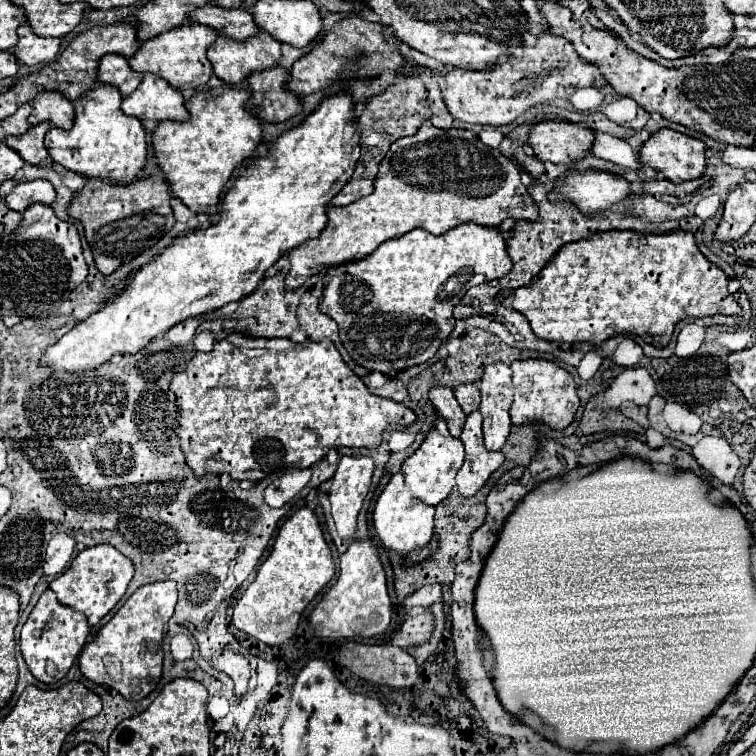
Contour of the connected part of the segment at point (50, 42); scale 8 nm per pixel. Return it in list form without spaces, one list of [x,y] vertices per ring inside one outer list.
[[[30,25],[18,27],[18,45],[14,47],[14,55],[20,63],[26,65],[38,65],[38,63],[50,63],[56,59],[60,51],[60,39],[44,39],[38,37]]]

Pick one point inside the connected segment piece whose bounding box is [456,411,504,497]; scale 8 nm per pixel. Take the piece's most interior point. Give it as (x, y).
(480, 463)

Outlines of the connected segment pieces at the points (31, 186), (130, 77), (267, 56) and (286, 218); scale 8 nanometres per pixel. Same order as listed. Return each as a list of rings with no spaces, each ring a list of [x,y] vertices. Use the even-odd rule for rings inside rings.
[[[34,179],[34,181],[24,181],[14,187],[10,195],[6,195],[6,205],[14,211],[26,211],[28,205],[32,203],[46,203],[56,199],[56,189],[50,185],[46,179]]]
[[[104,55],[98,67],[98,81],[116,85],[124,97],[134,93],[138,89],[138,83],[142,81],[142,73],[134,71],[128,65],[128,59],[122,55]]]
[[[268,33],[254,35],[242,43],[220,35],[208,49],[208,59],[218,79],[228,85],[240,85],[250,73],[278,65],[280,43]]]
[[[346,93],[326,97],[302,125],[280,135],[270,147],[270,153],[256,159],[248,167],[248,173],[236,179],[234,187],[224,195],[218,223],[208,229],[194,229],[174,237],[174,241],[152,261],[136,271],[130,271],[126,275],[126,287],[116,291],[114,299],[100,311],[80,321],[58,343],[50,345],[40,361],[40,367],[70,373],[98,369],[102,363],[110,361],[112,355],[138,353],[148,341],[188,317],[204,315],[250,295],[268,267],[272,267],[286,251],[318,237],[326,227],[326,201],[330,201],[330,197],[336,195],[352,177],[354,165],[360,157],[360,133],[358,127],[352,125],[352,117],[354,109]]]

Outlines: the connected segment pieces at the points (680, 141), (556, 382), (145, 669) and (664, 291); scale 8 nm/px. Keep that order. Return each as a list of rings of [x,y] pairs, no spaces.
[[[660,129],[656,133],[650,135],[648,141],[644,141],[640,153],[638,153],[638,161],[644,167],[652,167],[660,173],[664,173],[666,179],[670,179],[672,183],[682,183],[694,177],[700,177],[704,173],[704,165],[706,165],[706,145],[694,137],[688,137],[684,133],[672,131],[672,129]]]
[[[546,359],[514,361],[510,367],[514,383],[514,403],[510,409],[510,417],[514,425],[524,425],[528,421],[542,421],[548,427],[562,431],[574,421],[574,415],[580,407],[580,399],[576,395],[576,383],[566,369]]]
[[[158,581],[136,589],[80,655],[80,671],[94,683],[116,689],[130,701],[144,699],[162,675],[162,637],[176,607],[176,583]]]
[[[606,231],[594,237],[566,243],[538,277],[518,289],[500,291],[496,303],[512,307],[522,313],[536,337],[544,341],[586,341],[600,345],[614,335],[638,335],[654,347],[666,347],[674,333],[674,325],[686,317],[706,317],[706,315],[738,315],[740,305],[728,293],[728,277],[722,269],[710,263],[696,247],[694,235],[686,231],[674,233],[636,233],[636,231]]]

